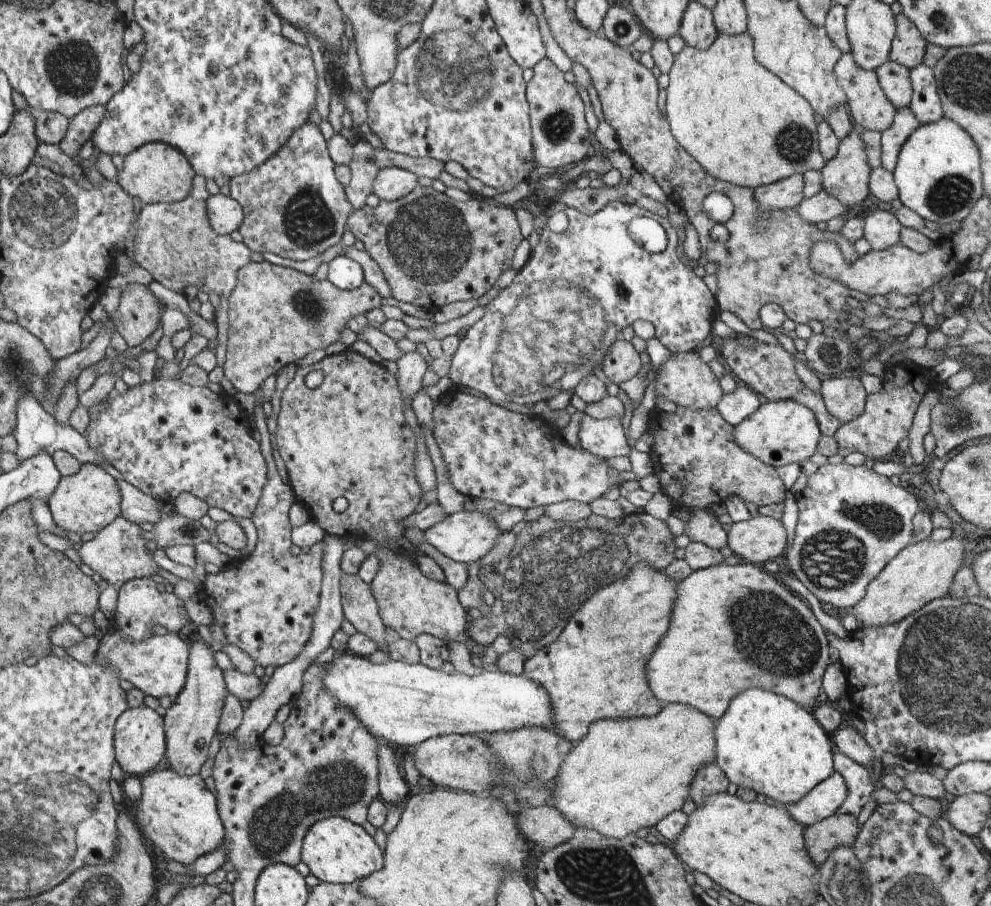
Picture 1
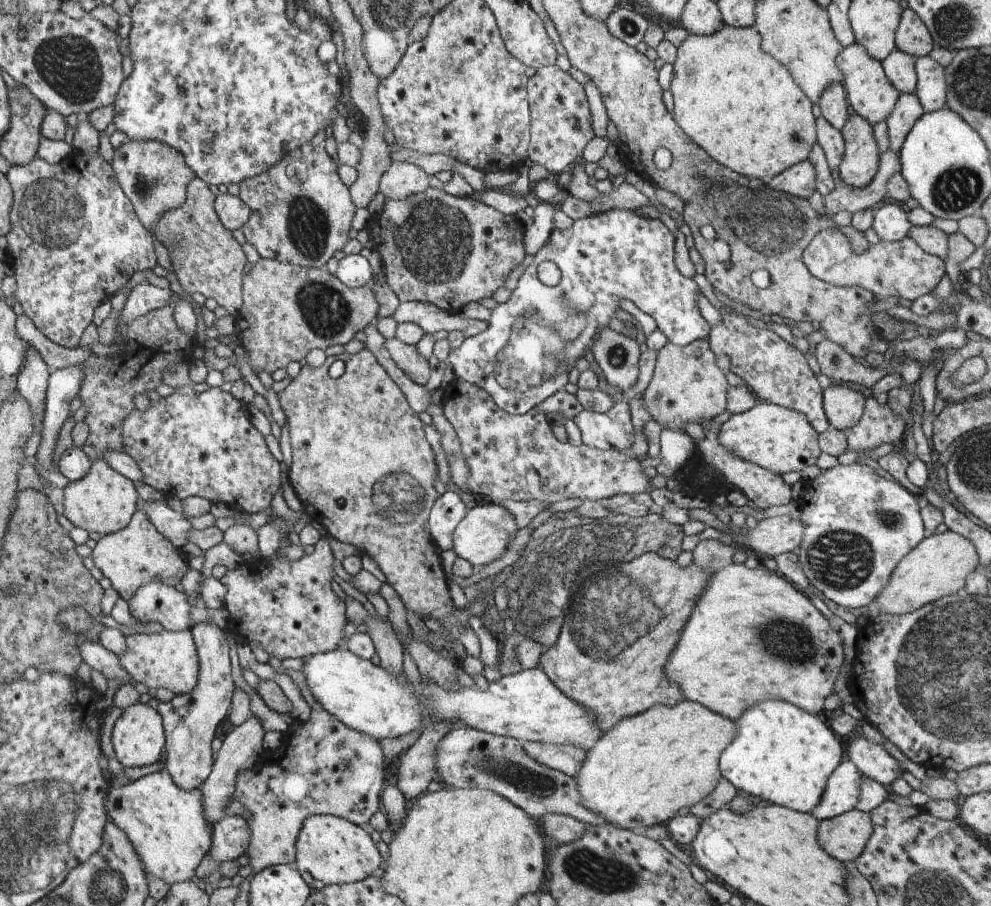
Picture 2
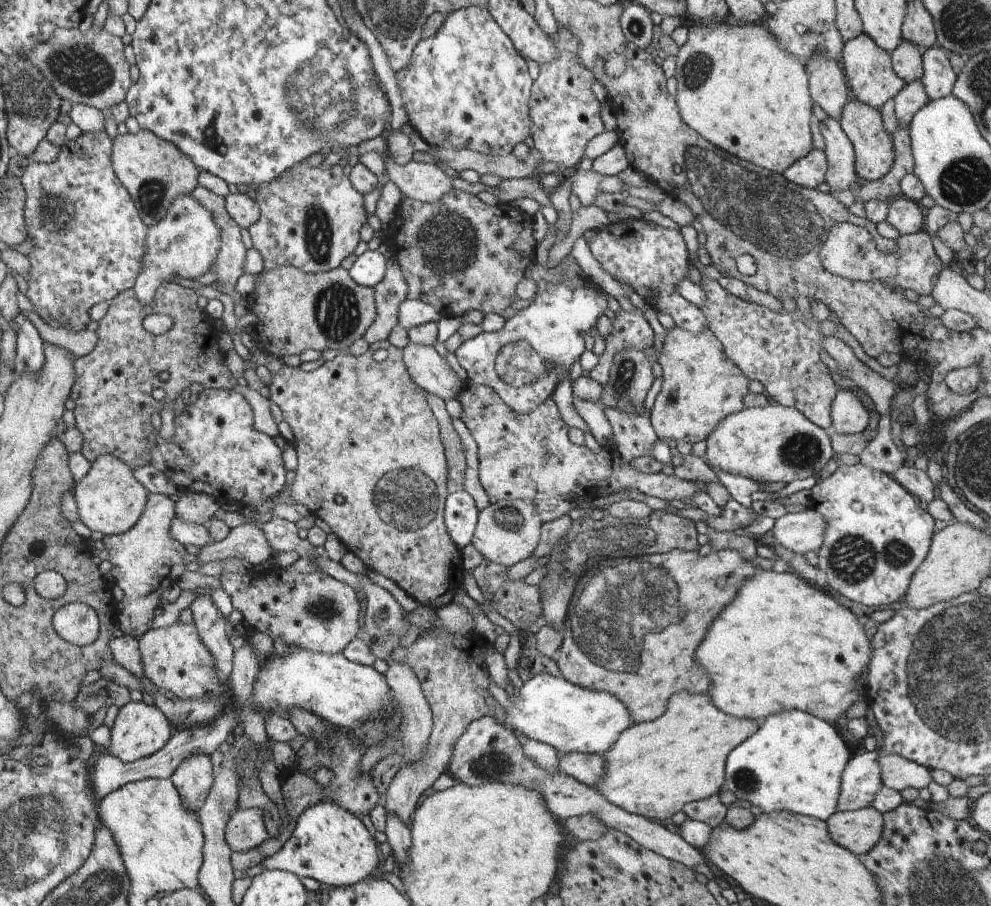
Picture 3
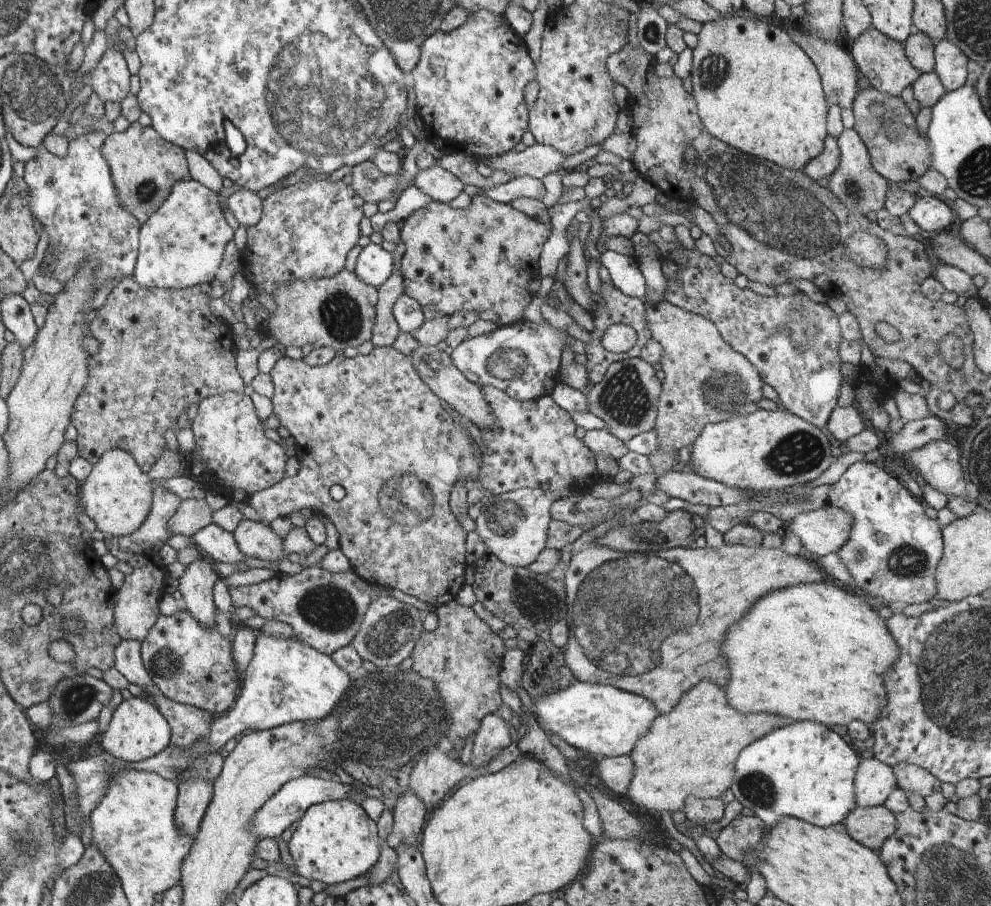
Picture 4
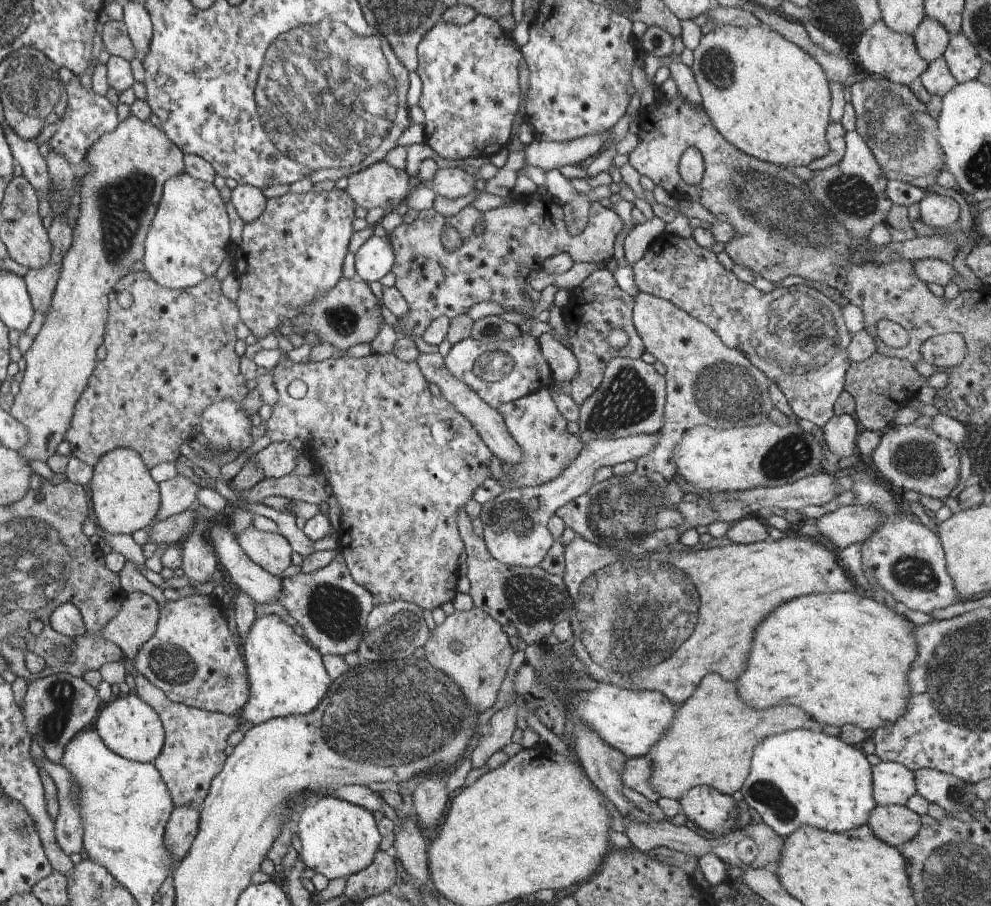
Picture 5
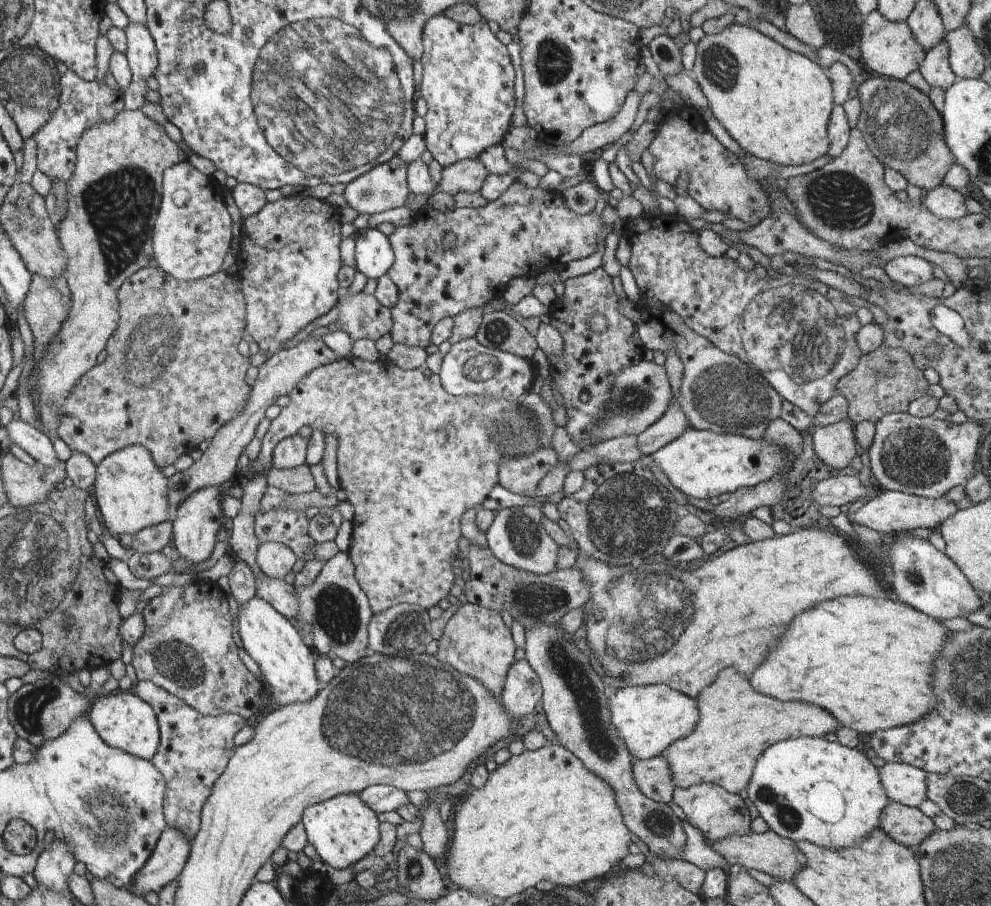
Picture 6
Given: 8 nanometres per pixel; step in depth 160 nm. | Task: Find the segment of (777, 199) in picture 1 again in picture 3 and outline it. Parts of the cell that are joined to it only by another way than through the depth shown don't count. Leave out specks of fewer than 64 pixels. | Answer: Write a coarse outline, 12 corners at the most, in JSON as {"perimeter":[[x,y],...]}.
{"perimeter":[[813,150],[782,176],[802,188],[825,182],[826,154]]}

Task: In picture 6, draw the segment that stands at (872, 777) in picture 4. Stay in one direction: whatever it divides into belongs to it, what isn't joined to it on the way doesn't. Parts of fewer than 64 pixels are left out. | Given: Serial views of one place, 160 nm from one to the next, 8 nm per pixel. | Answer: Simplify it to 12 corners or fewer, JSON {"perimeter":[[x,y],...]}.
{"perimeter":[[885,763],[879,777],[890,802],[919,807],[927,773]]}

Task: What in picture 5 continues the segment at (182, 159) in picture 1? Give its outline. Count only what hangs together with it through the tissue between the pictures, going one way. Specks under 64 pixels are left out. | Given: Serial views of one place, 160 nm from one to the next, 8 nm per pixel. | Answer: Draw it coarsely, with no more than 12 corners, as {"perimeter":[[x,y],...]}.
{"perimeter":[[132,115],[85,160],[73,244],[9,412],[51,463],[110,292],[182,149]]}

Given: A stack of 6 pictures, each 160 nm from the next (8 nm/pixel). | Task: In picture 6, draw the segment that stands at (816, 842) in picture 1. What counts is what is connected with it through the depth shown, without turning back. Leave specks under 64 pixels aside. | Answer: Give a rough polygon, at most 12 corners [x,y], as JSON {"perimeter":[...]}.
{"perimeter":[[891,801],[880,829],[917,848],[938,828],[918,807]]}

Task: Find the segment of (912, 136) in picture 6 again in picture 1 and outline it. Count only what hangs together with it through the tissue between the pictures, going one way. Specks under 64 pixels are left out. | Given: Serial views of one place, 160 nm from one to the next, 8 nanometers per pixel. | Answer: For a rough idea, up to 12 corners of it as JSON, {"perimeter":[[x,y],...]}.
{"perimeter":[[854,127],[821,170],[823,188],[851,208],[868,196],[866,143]]}

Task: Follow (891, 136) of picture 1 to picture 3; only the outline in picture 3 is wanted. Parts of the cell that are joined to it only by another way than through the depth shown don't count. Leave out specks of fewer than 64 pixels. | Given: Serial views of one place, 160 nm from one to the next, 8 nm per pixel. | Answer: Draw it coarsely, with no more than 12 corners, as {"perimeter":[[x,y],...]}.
{"perimeter":[[921,80],[893,101],[897,128],[909,126],[930,102]]}

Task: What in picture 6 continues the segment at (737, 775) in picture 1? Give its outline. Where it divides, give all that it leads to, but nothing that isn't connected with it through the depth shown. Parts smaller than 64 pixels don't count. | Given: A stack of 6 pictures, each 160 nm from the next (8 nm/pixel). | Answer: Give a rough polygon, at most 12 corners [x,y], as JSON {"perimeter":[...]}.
{"perimeter":[[824,737],[757,760],[746,792],[777,835],[862,844],[879,769]]}

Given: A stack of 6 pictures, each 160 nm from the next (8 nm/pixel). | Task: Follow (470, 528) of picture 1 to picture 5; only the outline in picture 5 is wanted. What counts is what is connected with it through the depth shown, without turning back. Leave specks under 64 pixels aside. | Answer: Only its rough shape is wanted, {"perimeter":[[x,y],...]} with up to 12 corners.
{"perimeter":[[658,433],[588,442],[541,486],[482,505],[490,555],[539,566],[556,510],[588,493],[598,468],[650,454]]}

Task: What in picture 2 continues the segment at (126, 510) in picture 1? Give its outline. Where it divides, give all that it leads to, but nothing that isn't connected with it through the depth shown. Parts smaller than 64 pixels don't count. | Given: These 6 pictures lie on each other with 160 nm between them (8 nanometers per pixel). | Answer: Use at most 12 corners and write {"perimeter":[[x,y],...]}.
{"perimeter":[[139,499],[156,530],[174,547],[188,543],[192,524],[166,502]]}

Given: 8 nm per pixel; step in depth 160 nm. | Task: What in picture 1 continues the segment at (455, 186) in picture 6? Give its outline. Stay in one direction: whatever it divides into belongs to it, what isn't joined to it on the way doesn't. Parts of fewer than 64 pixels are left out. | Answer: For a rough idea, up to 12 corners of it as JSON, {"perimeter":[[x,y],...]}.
{"perimeter":[[406,169],[380,170],[373,182],[379,200],[393,201],[418,186]]}

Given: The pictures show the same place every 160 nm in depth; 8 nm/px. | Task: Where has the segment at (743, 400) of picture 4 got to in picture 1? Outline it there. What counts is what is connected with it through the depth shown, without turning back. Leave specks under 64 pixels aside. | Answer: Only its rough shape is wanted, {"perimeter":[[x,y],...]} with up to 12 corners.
{"perimeter":[[695,350],[658,366],[656,396],[716,409],[718,377]]}

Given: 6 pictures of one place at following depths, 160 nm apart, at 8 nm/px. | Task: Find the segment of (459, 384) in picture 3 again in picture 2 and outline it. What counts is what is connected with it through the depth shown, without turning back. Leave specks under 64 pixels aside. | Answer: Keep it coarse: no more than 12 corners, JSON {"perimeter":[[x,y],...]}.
{"perimeter":[[396,338],[385,340],[398,368],[416,384],[430,378],[430,364]]}

